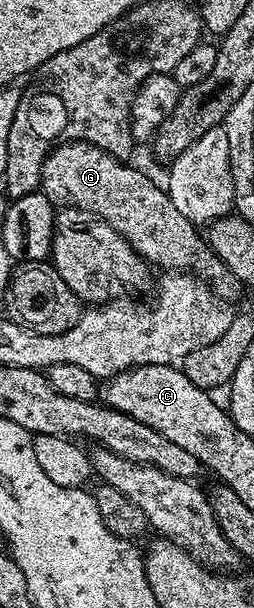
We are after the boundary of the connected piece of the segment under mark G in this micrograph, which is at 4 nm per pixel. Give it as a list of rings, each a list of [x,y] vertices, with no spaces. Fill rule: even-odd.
[[[61,142],[44,162],[40,190],[57,203],[85,210],[110,224],[110,228],[121,234],[153,267],[193,275],[207,283],[217,295],[227,295],[227,290],[237,285],[236,278],[209,248],[205,235],[196,231],[199,230],[197,223],[186,220],[182,212],[174,208],[174,200],[170,200],[163,185],[155,186],[142,171],[128,165],[132,164],[125,164],[89,142]]]

